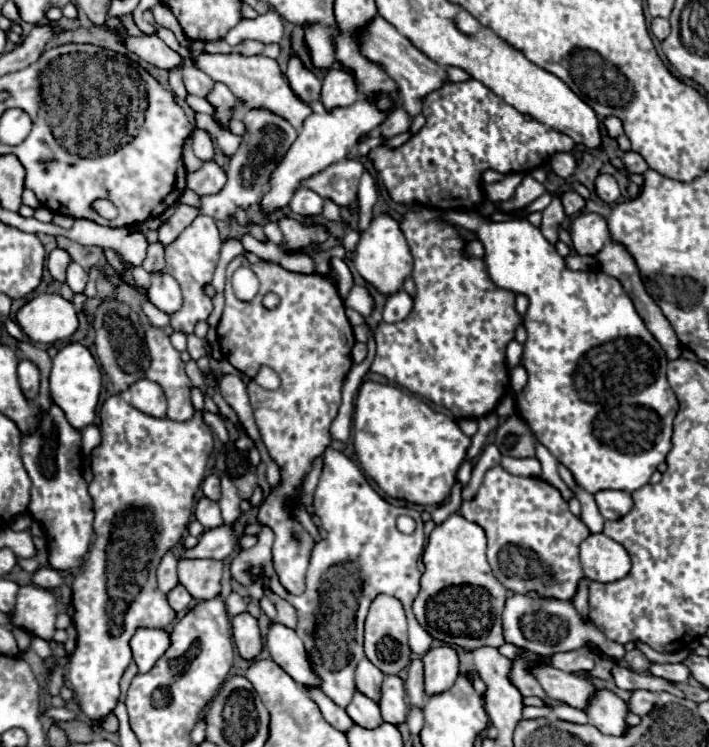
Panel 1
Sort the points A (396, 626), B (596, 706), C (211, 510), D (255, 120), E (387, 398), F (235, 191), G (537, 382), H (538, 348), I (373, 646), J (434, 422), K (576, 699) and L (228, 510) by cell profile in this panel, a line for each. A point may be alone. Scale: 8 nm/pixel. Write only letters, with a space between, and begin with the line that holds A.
A I
B
C
D F
E J
G H
K
L

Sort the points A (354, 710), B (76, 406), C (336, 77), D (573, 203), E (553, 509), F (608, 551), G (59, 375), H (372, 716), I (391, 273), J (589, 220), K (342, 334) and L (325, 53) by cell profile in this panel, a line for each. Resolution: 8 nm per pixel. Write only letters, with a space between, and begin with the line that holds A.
A H
B G
C
D
E
F
I
J
K
L

